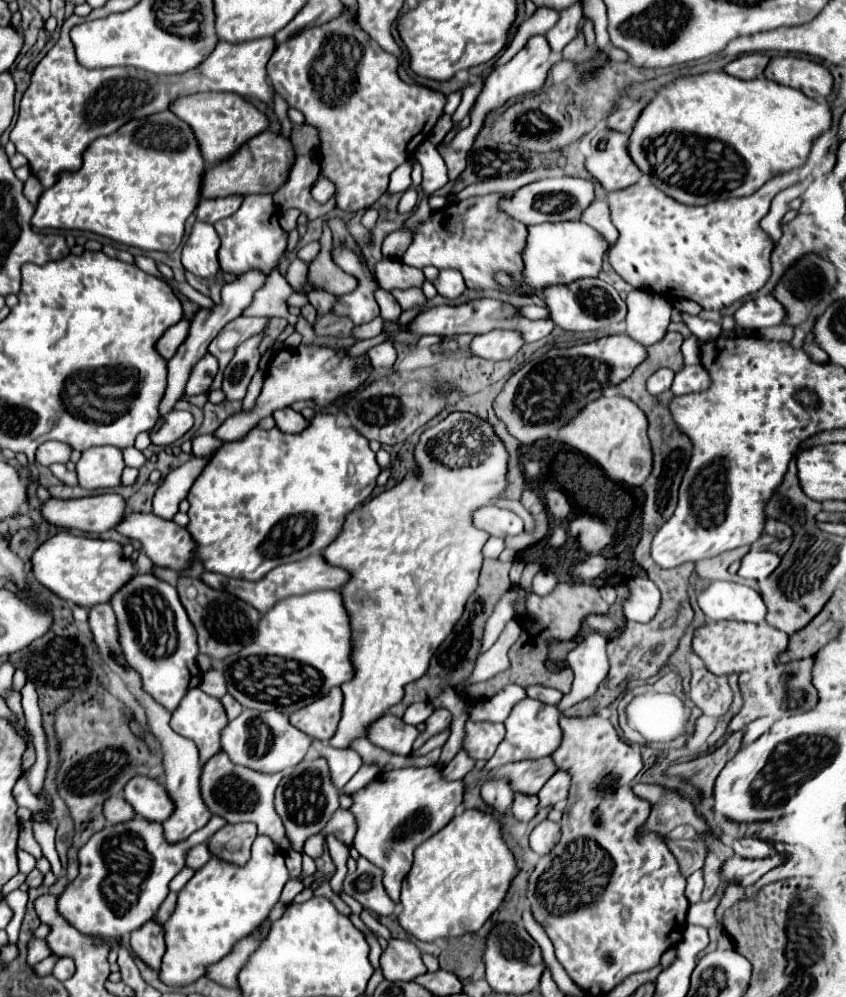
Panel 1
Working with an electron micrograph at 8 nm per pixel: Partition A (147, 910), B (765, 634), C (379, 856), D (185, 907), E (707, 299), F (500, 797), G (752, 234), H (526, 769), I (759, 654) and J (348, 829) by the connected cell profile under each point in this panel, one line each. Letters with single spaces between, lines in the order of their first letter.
A
B I
C
D
E G
F
H
J

